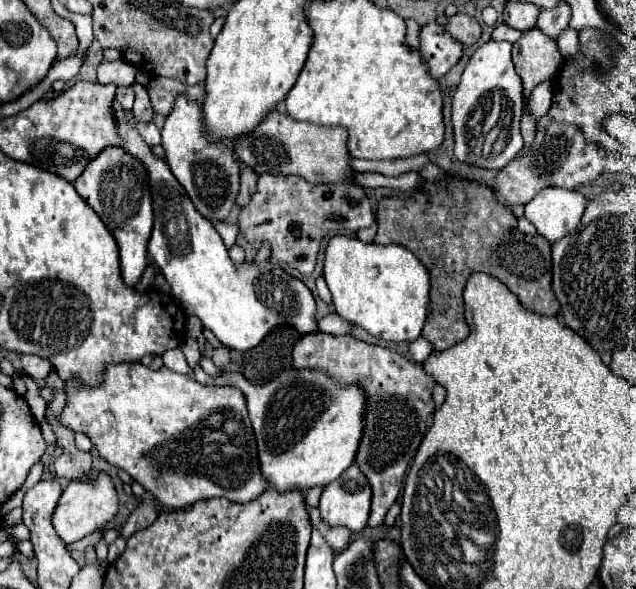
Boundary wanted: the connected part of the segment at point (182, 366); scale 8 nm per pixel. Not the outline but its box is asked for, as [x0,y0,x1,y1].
[161,349,193,375]

